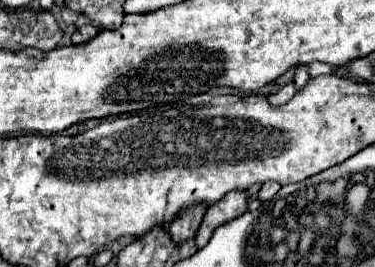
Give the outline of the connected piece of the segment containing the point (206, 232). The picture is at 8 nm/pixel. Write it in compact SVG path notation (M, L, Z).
M236 190L234 194L226 194L226 198L222 198L220 202L216 202L214 206L210 206L206 210L204 220L202 220L202 224L198 228L198 234L194 238L196 246L204 248L218 226L238 218L244 212L246 212L246 192Z

